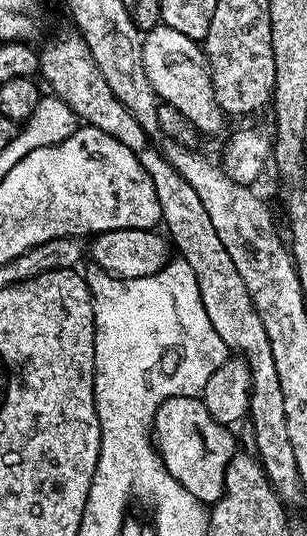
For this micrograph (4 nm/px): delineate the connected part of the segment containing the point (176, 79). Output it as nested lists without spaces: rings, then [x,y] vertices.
[[[157,25],[144,35],[142,61],[146,65],[146,77],[150,77],[150,85],[154,85],[157,100],[186,113],[201,136],[216,135],[223,129],[226,116],[216,100],[212,72],[208,70],[208,60],[204,58],[199,42],[175,29]]]

